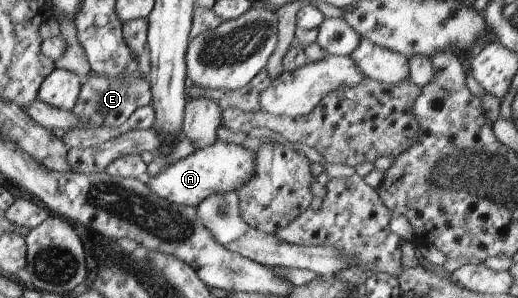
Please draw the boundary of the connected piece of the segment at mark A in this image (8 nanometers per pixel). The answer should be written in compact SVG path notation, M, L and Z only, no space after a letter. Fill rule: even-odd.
M216 139L211 145L196 148L187 157L169 164L146 181L146 188L159 199L175 205L194 208L212 193L236 191L246 184L253 173L254 152Z

